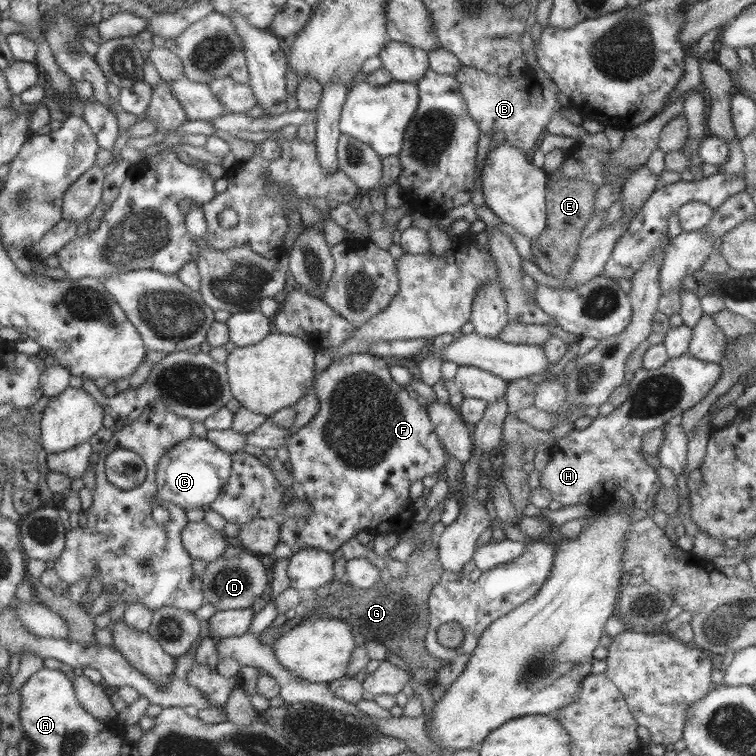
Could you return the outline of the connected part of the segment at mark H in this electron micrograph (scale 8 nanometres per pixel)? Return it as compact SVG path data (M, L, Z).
M685 353L677 358L668 358L663 366L653 370L641 368L628 376L629 384L627 399L618 407L614 407L606 416L596 416L582 430L573 429L552 444L552 451L545 467L539 472L539 486L551 493L551 498L562 506L586 504L589 506L595 499L601 499L600 493L612 494L615 488L625 488L631 495L635 508L647 510L653 506L653 500L660 488L659 479L654 467L645 463L639 450L642 436L652 428L661 427L663 422L676 420L691 406L700 402L711 386L721 376L720 363L700 361Z

